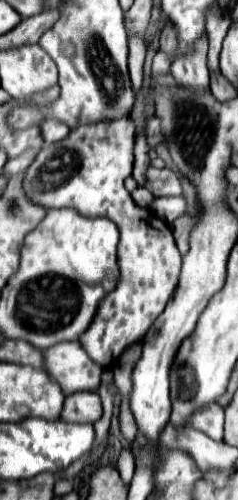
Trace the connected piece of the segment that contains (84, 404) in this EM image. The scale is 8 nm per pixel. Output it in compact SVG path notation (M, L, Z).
M74 393L64 401L60 419L70 423L94 423L102 415L102 401L98 393Z

